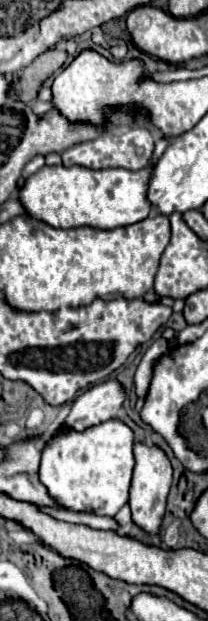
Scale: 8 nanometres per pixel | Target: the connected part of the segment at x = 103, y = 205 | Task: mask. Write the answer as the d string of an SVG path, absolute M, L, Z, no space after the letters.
M160 144L158 152L152 156L150 166L138 172L126 168L88 170L84 166L44 166L28 178L24 188L18 192L18 198L30 216L56 228L92 226L100 230L114 230L120 226L130 226L146 220L152 212L146 192L158 156Z

